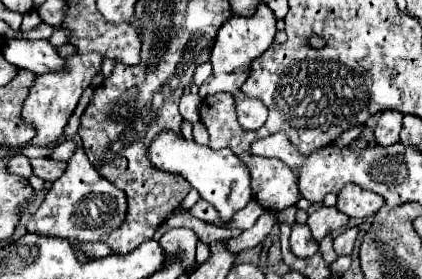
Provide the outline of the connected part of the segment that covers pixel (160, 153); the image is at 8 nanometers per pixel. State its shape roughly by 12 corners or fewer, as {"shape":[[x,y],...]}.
{"shape":[[163,131],[149,147],[159,169],[185,177],[223,223],[251,201],[249,169]]}

